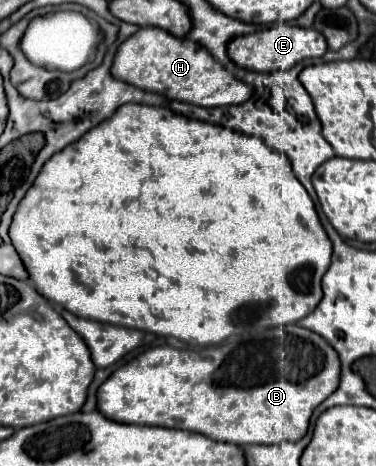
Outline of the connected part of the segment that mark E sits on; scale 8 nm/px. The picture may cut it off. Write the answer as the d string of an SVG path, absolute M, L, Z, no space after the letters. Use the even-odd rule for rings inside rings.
M294 24L273 25L266 30L258 30L246 36L238 36L228 44L230 58L248 70L256 72L276 72L276 70L288 70L296 66L304 58L318 58L324 56L328 50L326 38L314 30L314 28L302 28Z

